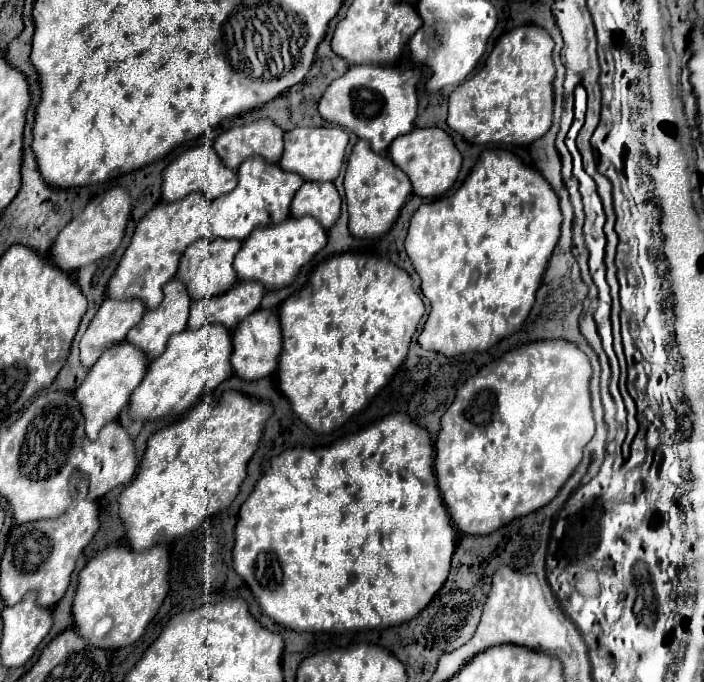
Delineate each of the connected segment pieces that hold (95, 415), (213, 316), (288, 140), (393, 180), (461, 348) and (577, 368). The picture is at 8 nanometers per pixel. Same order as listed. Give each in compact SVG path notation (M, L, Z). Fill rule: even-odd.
M120 342L120 344L112 346L110 350L106 350L100 356L100 360L90 368L90 372L86 374L82 384L74 390L74 396L86 418L86 436L90 440L94 440L98 436L98 432L104 424L116 420L120 410L128 404L134 388L142 382L146 368L148 368L146 354L128 342Z
M236 282L220 296L194 302L190 308L188 328L196 330L204 326L204 322L220 322L222 326L228 326L228 330L236 330L248 314L258 310L262 296L264 286L260 286L260 282Z
M320 126L320 128L294 128L284 134L284 154L280 168L286 172L300 174L310 182L332 182L340 174L344 150L348 144L348 134L338 126Z
M360 140L348 158L344 188L350 216L348 230L354 238L378 238L388 234L396 222L400 208L412 194L408 176L386 154L374 154L366 140Z
M484 150L472 172L452 196L422 204L408 228L406 254L422 280L422 292L430 300L432 310L418 336L426 350L444 356L460 356L466 352L484 352L502 338L516 332L526 320L550 254L560 238L560 202L544 182L544 176L526 166L508 150Z
M564 338L524 342L464 382L442 416L434 458L438 488L442 490L452 524L462 534L490 534L500 526L546 506L560 492L580 464L584 446L594 436L588 384L590 360L576 344Z

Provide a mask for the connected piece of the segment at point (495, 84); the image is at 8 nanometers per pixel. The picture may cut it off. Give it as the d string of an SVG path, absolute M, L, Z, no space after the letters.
M534 24L520 26L505 32L495 43L486 64L478 74L470 80L460 84L448 102L448 126L462 134L472 144L490 144L490 142L504 142L504 144L518 144L526 146L544 136L552 124L552 106L554 106L554 88L552 80L556 74L552 62L554 42L550 34Z

